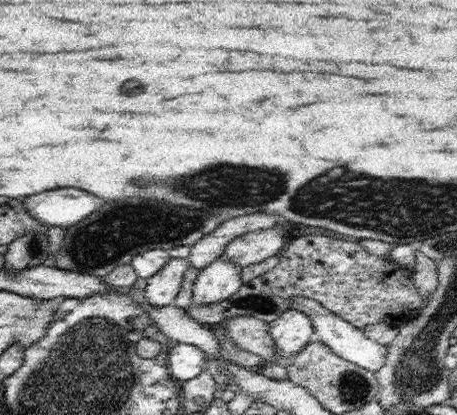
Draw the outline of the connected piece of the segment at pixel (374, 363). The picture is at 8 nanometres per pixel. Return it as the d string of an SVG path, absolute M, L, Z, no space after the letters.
M296 297L290 307L293 307L293 310L305 313L311 319L314 332L317 333L319 339L326 346L329 346L339 357L354 363L359 368L365 368L374 373L385 365L388 352L387 346L367 338L362 329L351 325L351 323L338 317L335 313L329 311L329 309L325 309L316 299Z

